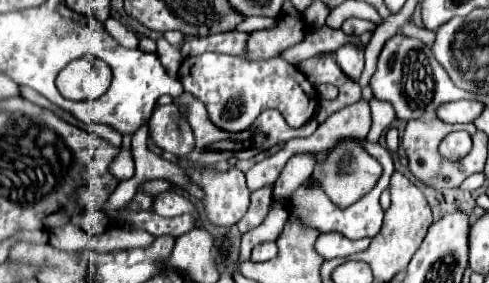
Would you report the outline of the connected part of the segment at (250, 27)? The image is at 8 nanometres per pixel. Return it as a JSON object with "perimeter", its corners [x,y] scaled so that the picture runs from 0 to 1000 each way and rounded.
{"perimeter":[[[540,57],[507,60],[481,99],[481,110],[515,113],[532,102],[548,102],[564,85],[564,67]]]}

